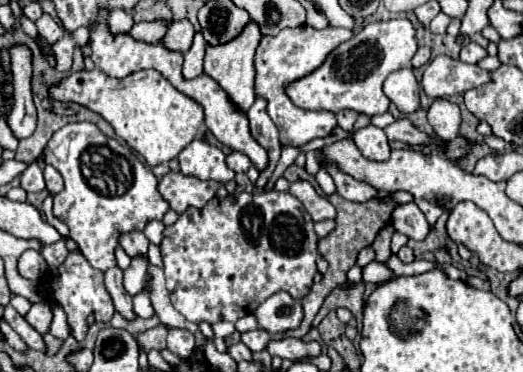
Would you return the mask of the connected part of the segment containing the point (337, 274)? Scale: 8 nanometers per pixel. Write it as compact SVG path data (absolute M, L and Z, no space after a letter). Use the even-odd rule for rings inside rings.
M338 193L328 195L326 199L336 207L336 229L334 229L332 233L328 233L324 239L318 241L318 253L328 261L328 271L326 271L326 275L322 277L322 281L320 281L318 285L314 285L306 297L302 297L302 307L304 307L302 325L300 325L298 329L292 329L292 331L288 331L288 333L284 333L284 335L274 335L274 337L304 337L304 335L310 331L312 321L314 321L318 309L322 307L326 295L328 295L334 287L346 283L346 273L348 273L348 269L350 269L352 265L356 265L356 255L358 255L358 251L360 251L362 247L372 245L372 241L374 241L374 237L378 235L378 231L380 231L384 225L390 223L390 213L392 213L392 209L394 209L394 203L384 203L384 201L376 201L376 199L370 199L370 201L366 201L366 203L354 203L354 201L342 199Z

